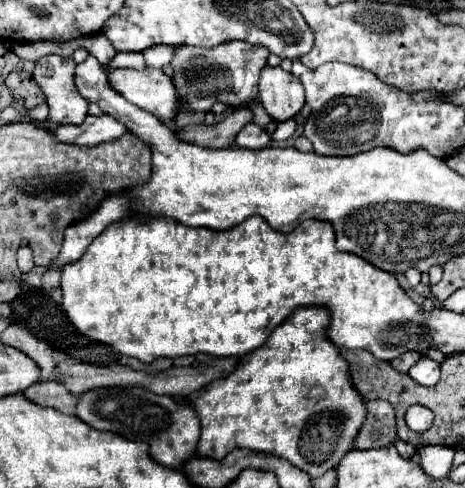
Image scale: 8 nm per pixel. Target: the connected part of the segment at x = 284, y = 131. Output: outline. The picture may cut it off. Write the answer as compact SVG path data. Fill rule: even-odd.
M293 118L291 120L285 120L285 122L279 122L273 138L275 140L287 140L293 134L293 130L295 130L295 120Z

